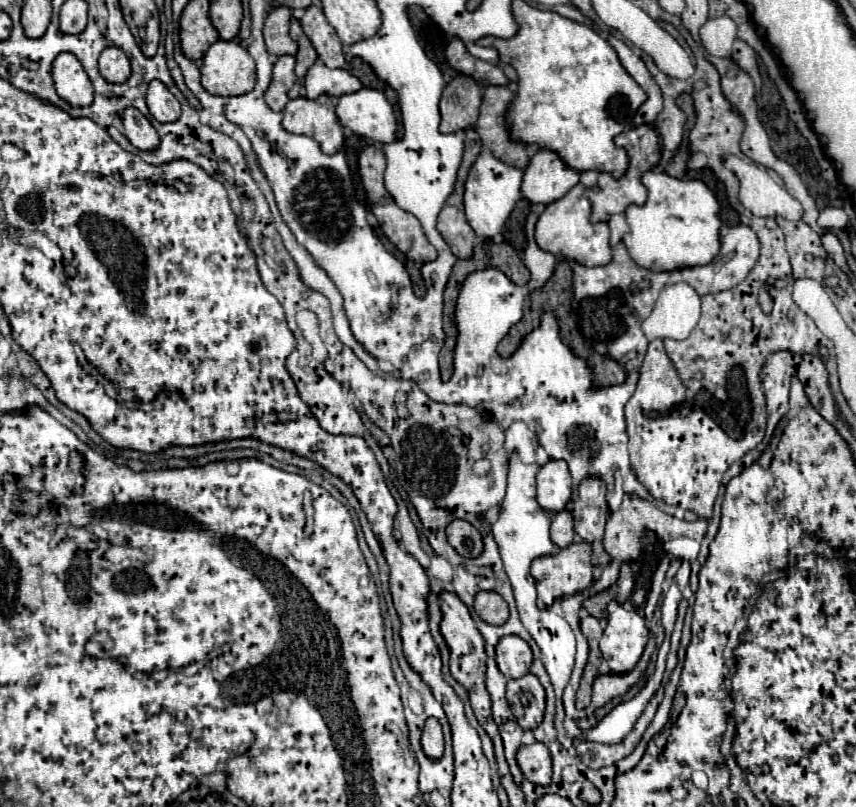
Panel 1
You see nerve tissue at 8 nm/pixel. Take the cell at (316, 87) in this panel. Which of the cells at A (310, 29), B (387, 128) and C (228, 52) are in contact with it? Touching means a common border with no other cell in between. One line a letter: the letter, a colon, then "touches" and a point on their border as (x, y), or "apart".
A: touches (331, 67)
B: touches (349, 93)
C: apart

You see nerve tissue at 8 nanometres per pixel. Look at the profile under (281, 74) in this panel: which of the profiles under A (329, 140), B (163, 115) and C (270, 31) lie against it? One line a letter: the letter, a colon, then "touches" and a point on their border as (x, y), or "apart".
A: touches (286, 102)
B: apart
C: touches (285, 54)

